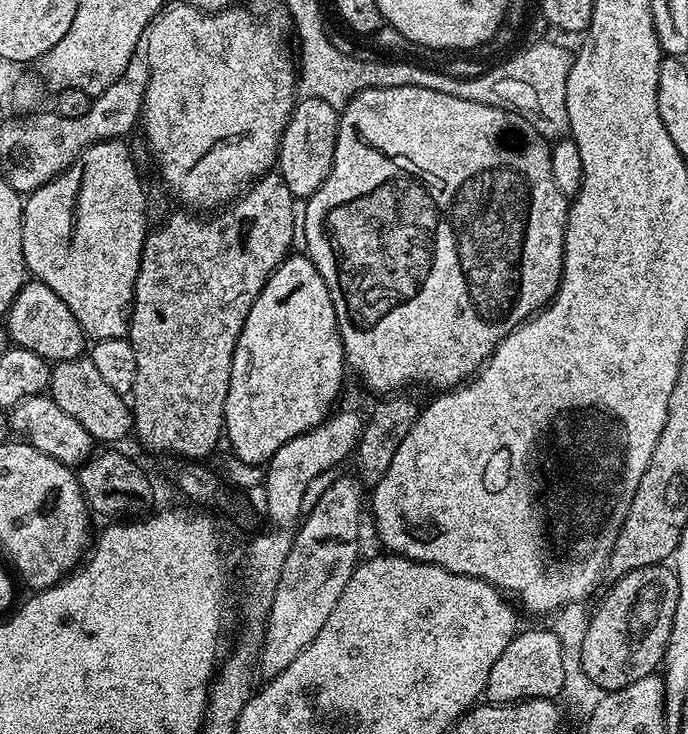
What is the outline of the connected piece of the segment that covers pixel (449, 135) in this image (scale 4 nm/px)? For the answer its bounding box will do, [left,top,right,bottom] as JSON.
[302,86,570,394]

